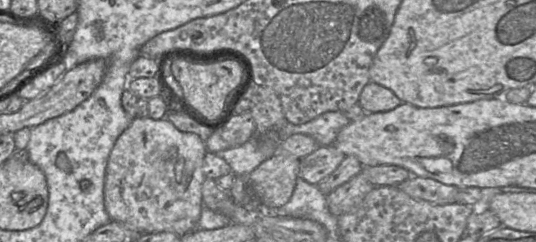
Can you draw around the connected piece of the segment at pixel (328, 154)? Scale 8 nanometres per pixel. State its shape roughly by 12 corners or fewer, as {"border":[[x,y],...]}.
{"border":[[319,146],[300,160],[299,177],[317,185],[346,155]]}

